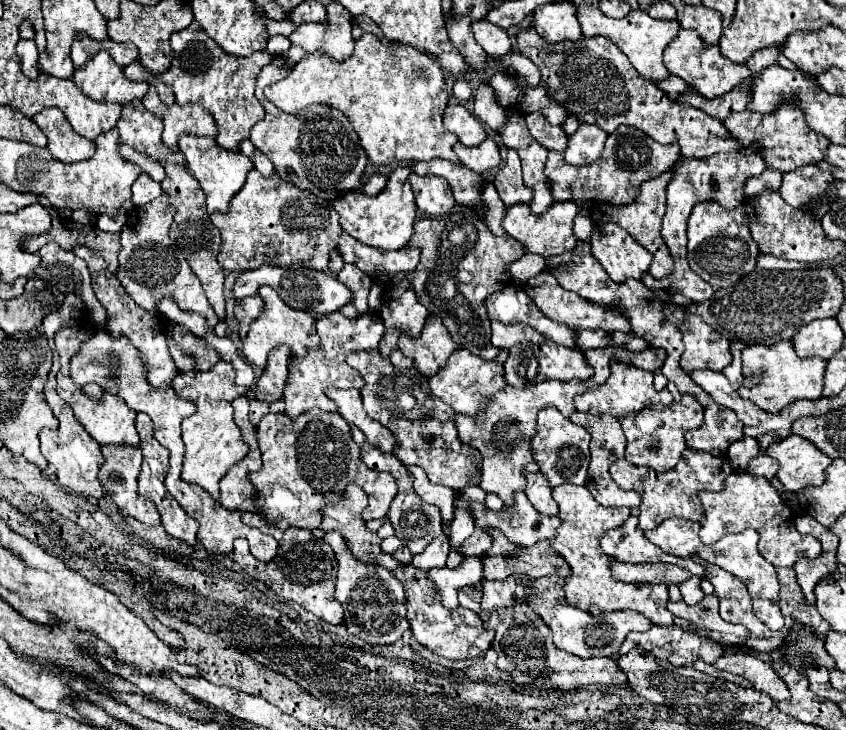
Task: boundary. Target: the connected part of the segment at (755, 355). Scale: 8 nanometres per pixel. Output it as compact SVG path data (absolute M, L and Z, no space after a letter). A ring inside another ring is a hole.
M781 340L773 346L765 346L765 344L749 344L743 352L743 380L757 380L755 386L739 386L739 396L749 398L751 402L755 402L759 408L763 408L765 412L779 412L783 406L799 400L799 398L807 398L805 394L809 394L809 400L817 400L821 396L823 390L823 372L825 372L825 360L801 360L795 352L795 346L791 340Z

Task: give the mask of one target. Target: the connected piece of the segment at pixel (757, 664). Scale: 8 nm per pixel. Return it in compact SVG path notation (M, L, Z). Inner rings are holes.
M725 652L715 662L715 666L719 670L727 670L731 674L747 678L753 684L755 690L765 692L773 700L789 700L791 698L791 692L789 692L787 684L777 676L777 672L771 668L771 664L759 660L759 658L751 656L751 654Z

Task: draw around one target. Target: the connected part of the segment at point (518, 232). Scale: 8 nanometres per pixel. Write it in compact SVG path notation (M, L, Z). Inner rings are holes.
M575 200L557 202L545 214L541 214L541 216L531 214L529 206L517 204L515 208L507 208L507 214L503 218L503 230L511 238L521 242L527 252L541 254L541 256L555 256L555 254L563 254L563 252L575 248L577 238L573 234L573 220L575 220L577 212L579 212L579 206L575 204Z

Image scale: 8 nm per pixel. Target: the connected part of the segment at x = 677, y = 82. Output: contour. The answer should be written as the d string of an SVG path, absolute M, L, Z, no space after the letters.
M679 76L667 78L667 82L659 84L659 88L663 88L663 92L667 92L669 96L679 96L679 94L685 94L685 92L693 90L693 88L691 88L689 84L685 84L685 80L679 78Z

